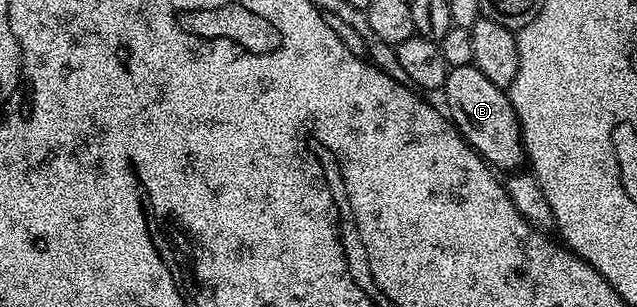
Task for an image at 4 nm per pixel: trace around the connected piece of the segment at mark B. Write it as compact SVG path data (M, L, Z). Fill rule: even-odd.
M460 65L451 67L448 73L445 95L445 110L450 122L491 168L514 173L521 168L518 167L521 163L523 166L526 150L522 148L522 130L510 104L509 94L503 88L492 85L492 81L488 81L480 69L472 65Z

